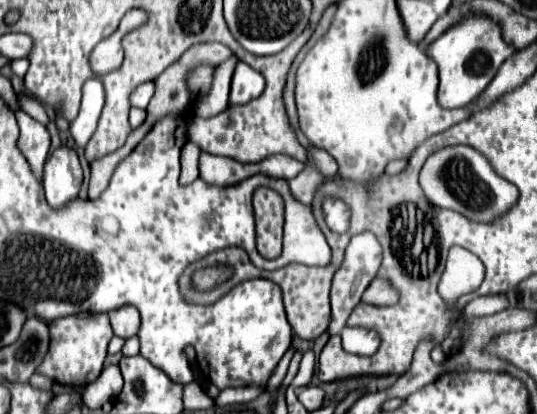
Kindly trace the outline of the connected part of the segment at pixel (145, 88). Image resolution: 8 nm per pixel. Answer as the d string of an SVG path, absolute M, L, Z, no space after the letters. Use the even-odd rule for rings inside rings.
M142 83L140 87L136 87L136 91L132 93L130 101L132 101L132 107L140 107L140 109L146 109L150 99L154 95L154 83Z

